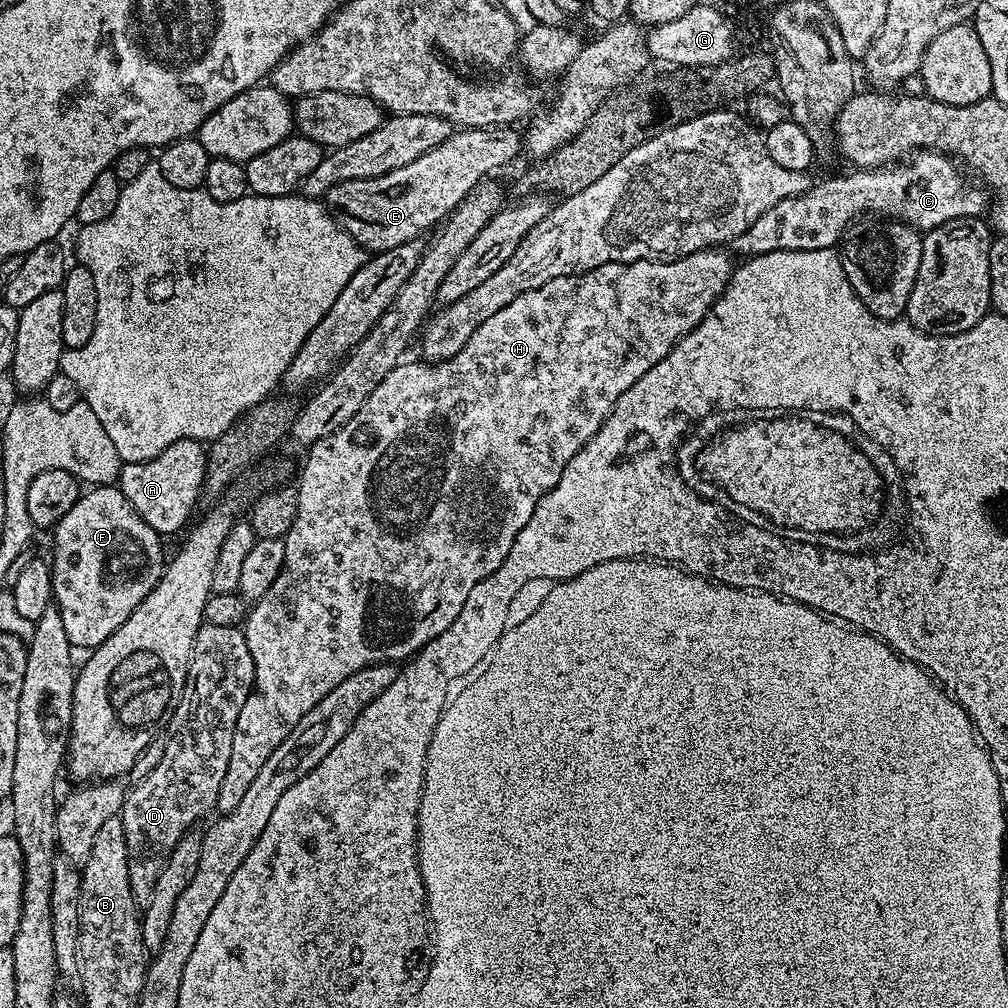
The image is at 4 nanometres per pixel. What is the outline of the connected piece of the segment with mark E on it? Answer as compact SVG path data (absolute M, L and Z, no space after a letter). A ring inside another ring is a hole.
M496 126L493 128L466 128L453 131L446 142L437 148L424 152L420 158L414 158L406 166L398 166L398 170L390 170L390 174L382 174L378 178L338 182L329 188L326 207L331 216L346 234L350 234L359 242L360 247L369 253L394 250L394 246L402 246L406 242L423 237L424 231L435 229L437 225L448 219L448 216L478 186L480 180L489 174L496 174L503 164L508 164L522 152L522 136L512 126Z

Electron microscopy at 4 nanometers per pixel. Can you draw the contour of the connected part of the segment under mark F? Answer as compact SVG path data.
M118 486L89 487L80 495L78 502L66 510L51 536L52 599L55 608L62 614L66 638L76 650L97 648L110 638L110 634L114 634L114 630L118 630L118 626L122 626L122 622L126 622L126 618L130 618L146 594L158 586L166 567L166 555L160 545L162 537L136 513Z

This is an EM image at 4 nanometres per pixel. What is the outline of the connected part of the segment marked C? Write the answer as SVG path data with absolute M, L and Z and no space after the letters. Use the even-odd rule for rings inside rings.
M916 150L907 157L906 162L893 162L867 170L852 170L849 176L832 176L821 184L820 181L813 183L808 191L792 198L782 198L782 202L770 206L770 210L766 210L762 218L754 218L754 224L730 242L731 251L741 252L741 257L751 258L771 252L835 249L848 225L865 214L879 214L884 218L902 220L917 230L937 228L946 222L967 216L983 217L990 204L989 193L979 183L971 184L956 167L957 161L945 153Z

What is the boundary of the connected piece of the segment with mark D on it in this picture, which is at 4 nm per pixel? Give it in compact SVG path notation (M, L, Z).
M203 623L196 635L196 641L192 647L192 657L188 663L188 675L184 677L184 691L180 693L179 701L175 708L172 709L170 723L166 728L168 741L166 742L166 754L162 754L162 762L158 762L158 766L154 766L154 770L150 770L150 774L145 780L139 781L135 785L136 789L129 791L124 798L124 806L120 809L120 821L122 828L126 830L126 850L128 851L128 865L130 866L130 888L137 902L146 902L150 898L150 894L154 890L154 884L158 882L158 874L162 874L164 863L170 858L170 854L184 833L189 831L196 823L216 808L216 799L218 798L218 790L222 786L222 778L226 778L226 762L230 762L230 746L234 746L234 730L238 722L238 714L242 714L242 706L246 702L246 698L252 692L252 683L254 682L254 658L250 656L250 646L246 644L246 638L243 631L236 626L218 626L217 624Z

